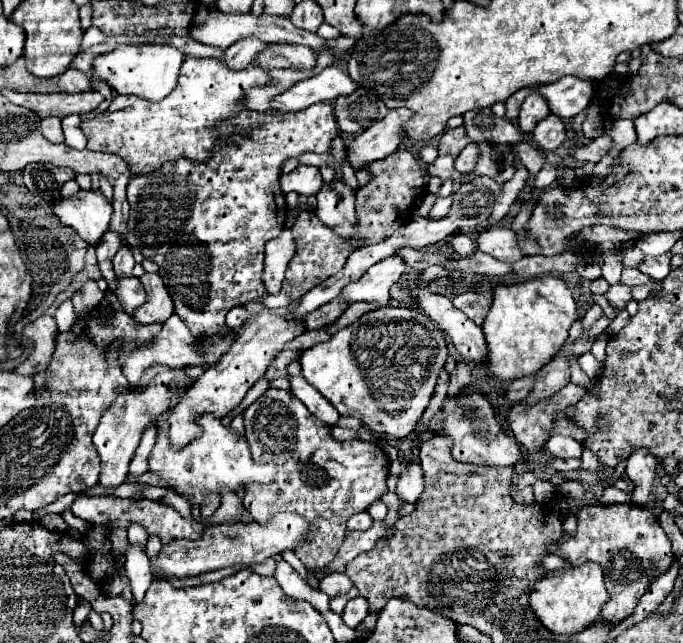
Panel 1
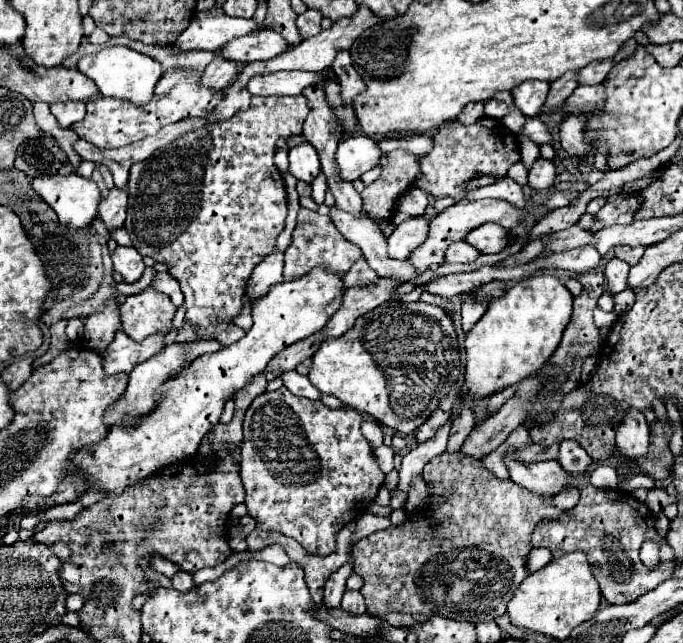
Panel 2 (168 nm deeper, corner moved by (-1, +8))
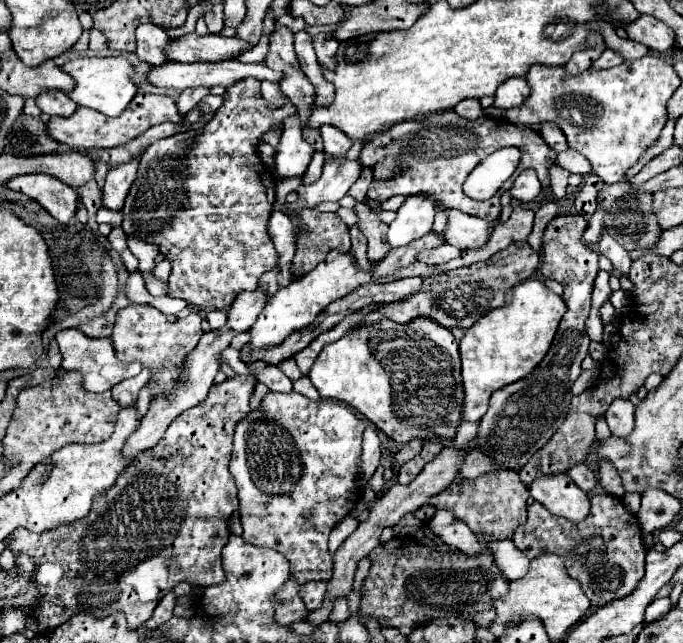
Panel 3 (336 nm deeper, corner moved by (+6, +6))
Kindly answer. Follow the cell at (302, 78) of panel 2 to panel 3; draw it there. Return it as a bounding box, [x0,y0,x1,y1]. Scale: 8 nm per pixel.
[147,59,283,89]

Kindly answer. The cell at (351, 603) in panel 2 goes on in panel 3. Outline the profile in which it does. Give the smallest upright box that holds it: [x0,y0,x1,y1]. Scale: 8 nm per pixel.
[329,597,349,623]

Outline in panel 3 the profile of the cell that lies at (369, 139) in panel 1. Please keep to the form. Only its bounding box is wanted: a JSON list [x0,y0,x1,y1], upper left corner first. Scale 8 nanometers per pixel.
[285,157,361,213]

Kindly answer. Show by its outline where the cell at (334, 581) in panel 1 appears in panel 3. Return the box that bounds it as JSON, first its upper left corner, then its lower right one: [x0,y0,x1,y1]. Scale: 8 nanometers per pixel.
[301,581,327,611]

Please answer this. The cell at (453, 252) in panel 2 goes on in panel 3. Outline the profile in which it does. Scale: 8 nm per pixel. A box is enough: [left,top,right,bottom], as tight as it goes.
[419,243,461,265]

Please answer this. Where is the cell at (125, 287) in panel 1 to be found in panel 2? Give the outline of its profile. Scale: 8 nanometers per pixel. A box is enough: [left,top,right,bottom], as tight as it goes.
[112,245,144,283]

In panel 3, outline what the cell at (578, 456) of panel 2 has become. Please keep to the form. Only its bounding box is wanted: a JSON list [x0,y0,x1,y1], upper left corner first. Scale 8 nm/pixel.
[567,465,597,491]

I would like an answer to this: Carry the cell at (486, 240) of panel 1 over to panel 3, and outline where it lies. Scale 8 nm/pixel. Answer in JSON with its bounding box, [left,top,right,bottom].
[445,209,491,251]

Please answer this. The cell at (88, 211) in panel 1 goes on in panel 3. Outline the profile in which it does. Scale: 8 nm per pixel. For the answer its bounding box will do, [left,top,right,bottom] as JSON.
[7,173,79,223]

